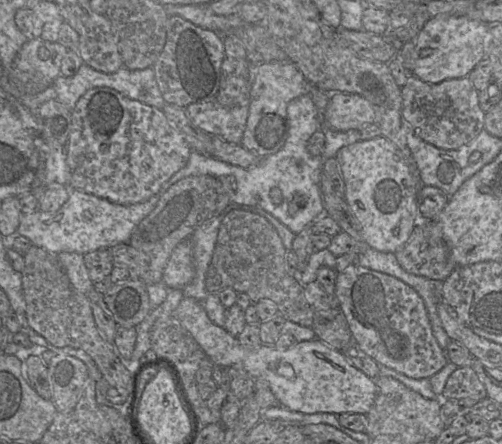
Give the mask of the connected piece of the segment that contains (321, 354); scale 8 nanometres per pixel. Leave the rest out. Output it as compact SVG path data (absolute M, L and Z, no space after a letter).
M183 298L174 316L214 365L238 366L254 380L266 381L279 404L290 411L303 414L331 413L336 416L343 413L366 415L374 404L378 392L375 380L352 366L341 351L318 339L298 342L287 349L265 344L248 348L223 327L214 324L203 305L193 298Z

